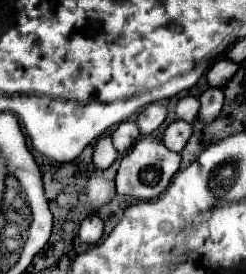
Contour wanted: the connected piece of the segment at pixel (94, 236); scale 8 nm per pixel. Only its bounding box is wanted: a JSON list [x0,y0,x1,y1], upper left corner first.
[78,215,104,245]

